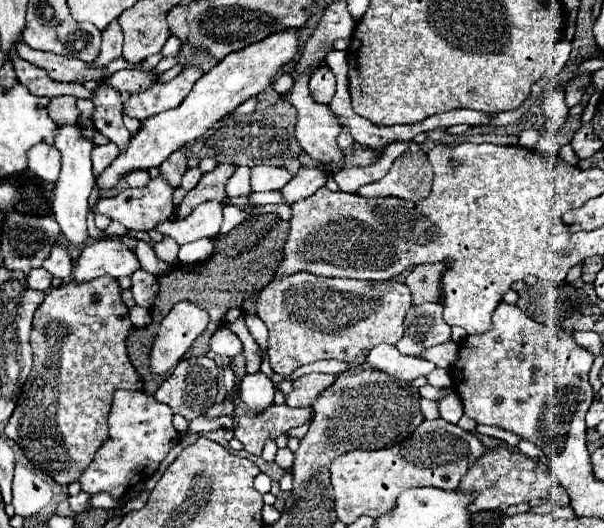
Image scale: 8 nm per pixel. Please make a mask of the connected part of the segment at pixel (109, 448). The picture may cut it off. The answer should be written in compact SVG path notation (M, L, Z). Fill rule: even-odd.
M117 390L109 414L109 438L103 442L83 476L81 490L87 494L109 492L113 498L123 496L141 478L151 478L169 450L181 440L181 434L171 424L173 412L145 392Z

